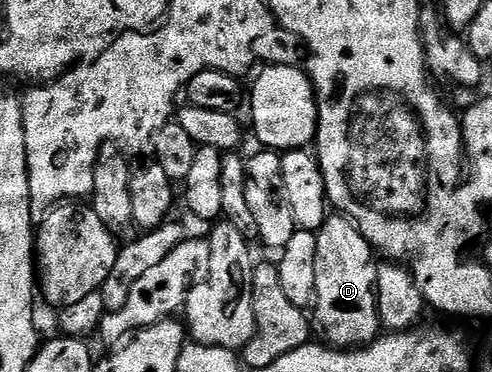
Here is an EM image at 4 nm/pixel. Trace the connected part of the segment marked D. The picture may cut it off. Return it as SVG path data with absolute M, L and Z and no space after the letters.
M328 213L315 235L317 240L317 284L313 326L323 333L322 341L336 348L358 348L380 337L379 313L375 303L376 267L371 267L373 248L361 236L355 223L346 214Z

